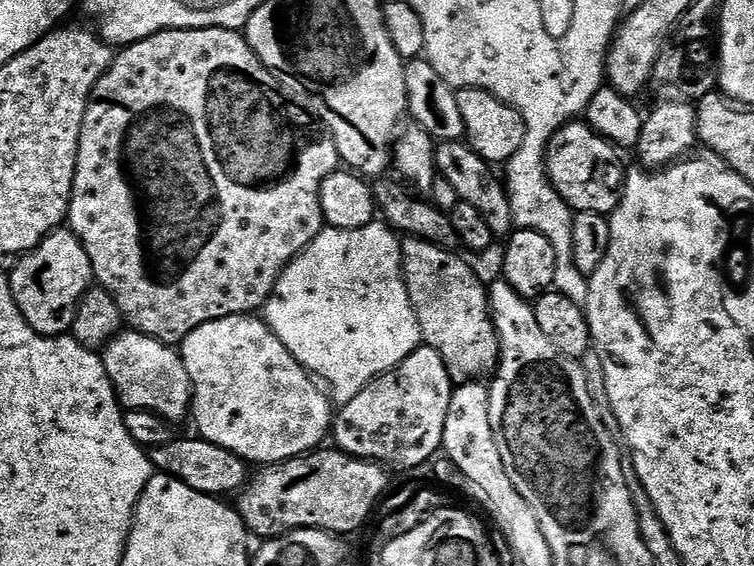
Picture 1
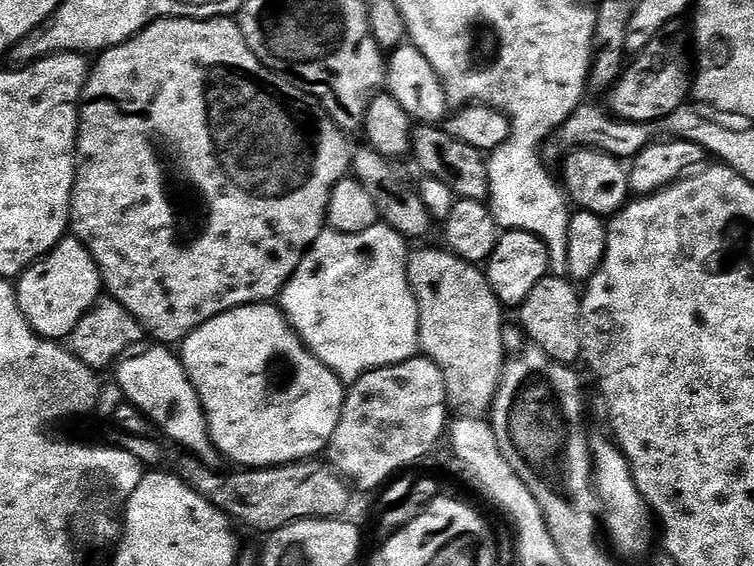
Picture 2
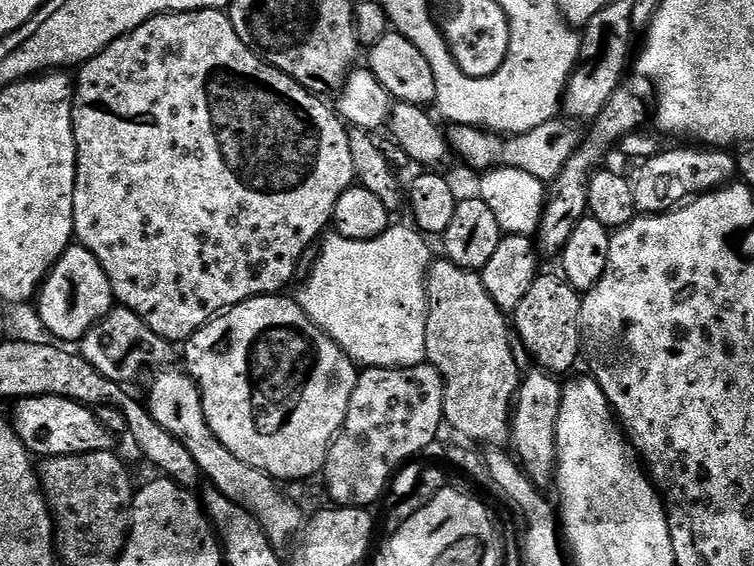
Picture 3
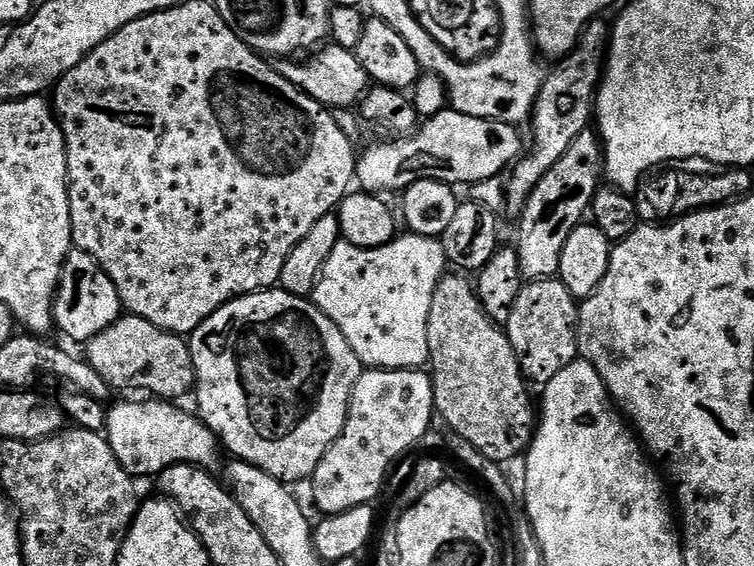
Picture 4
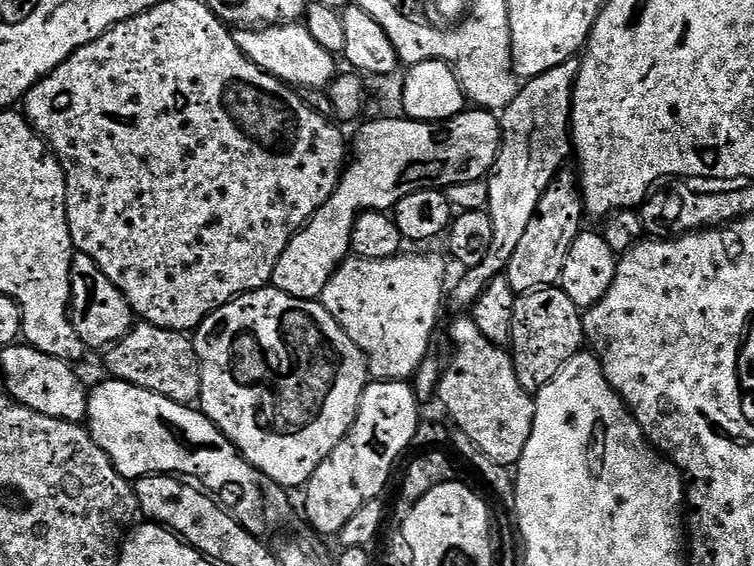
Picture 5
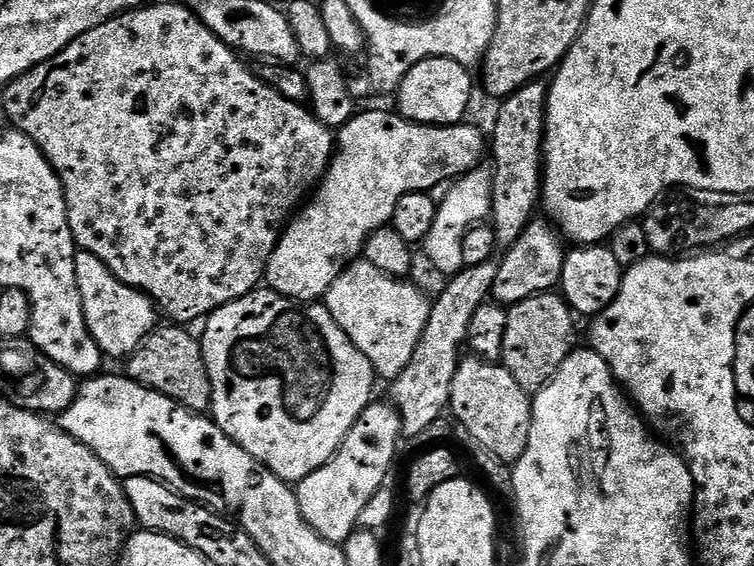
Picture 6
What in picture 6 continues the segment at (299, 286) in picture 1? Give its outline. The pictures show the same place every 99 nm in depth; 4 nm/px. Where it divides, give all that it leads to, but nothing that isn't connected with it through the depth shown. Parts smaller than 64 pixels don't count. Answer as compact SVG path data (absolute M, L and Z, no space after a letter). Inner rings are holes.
M360 258L349 263L344 273L330 286L330 290L324 295L322 301L328 313L336 318L339 324L343 324L345 332L351 335L354 346L370 358L377 373L395 374L406 370L408 363L414 358L414 350L422 338L422 330L428 325L428 309L430 307L429 297L424 297L414 285L408 284L407 279L396 280L393 276L382 274L375 266L370 266L367 260Z

